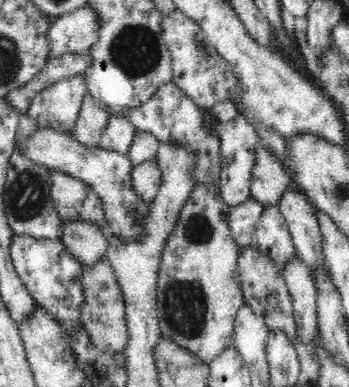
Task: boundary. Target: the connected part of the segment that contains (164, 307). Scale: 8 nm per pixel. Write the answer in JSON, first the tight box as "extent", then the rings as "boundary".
{"extent":[156,186,246,363],"boundary":[[[195,186],[179,214],[176,226],[165,242],[156,295],[159,327],[163,338],[169,338],[195,356],[209,363],[231,343],[237,312],[246,303],[238,271],[237,242],[228,224],[228,206],[217,186]]]}

